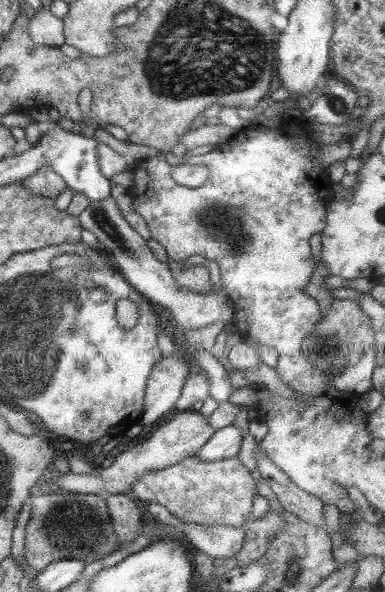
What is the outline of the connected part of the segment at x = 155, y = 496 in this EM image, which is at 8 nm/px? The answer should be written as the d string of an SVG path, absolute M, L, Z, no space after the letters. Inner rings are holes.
M190 456L168 467L142 472L129 483L124 494L131 496L139 504L158 503L182 523L241 527L251 518L250 508L257 491L255 479L250 476L249 469L235 457L206 461Z

